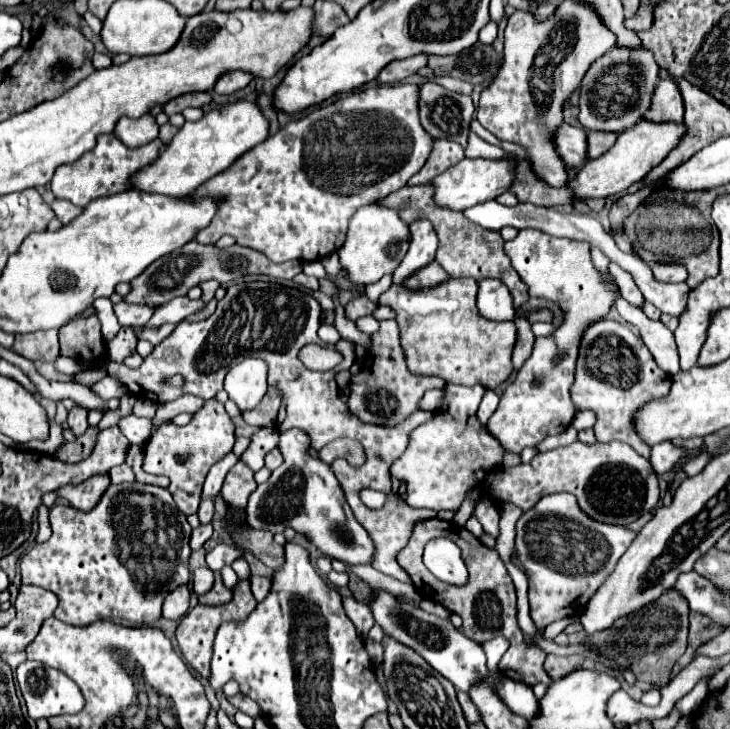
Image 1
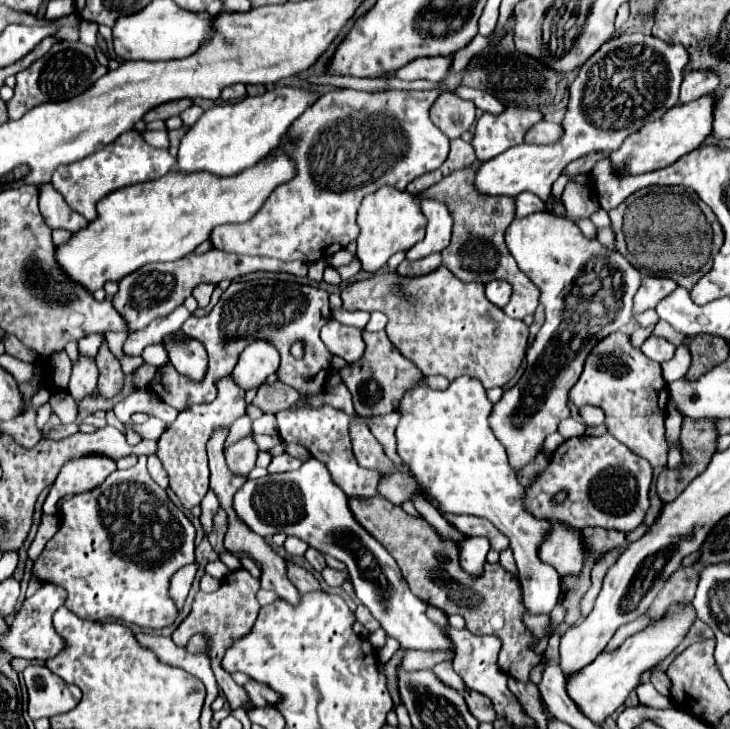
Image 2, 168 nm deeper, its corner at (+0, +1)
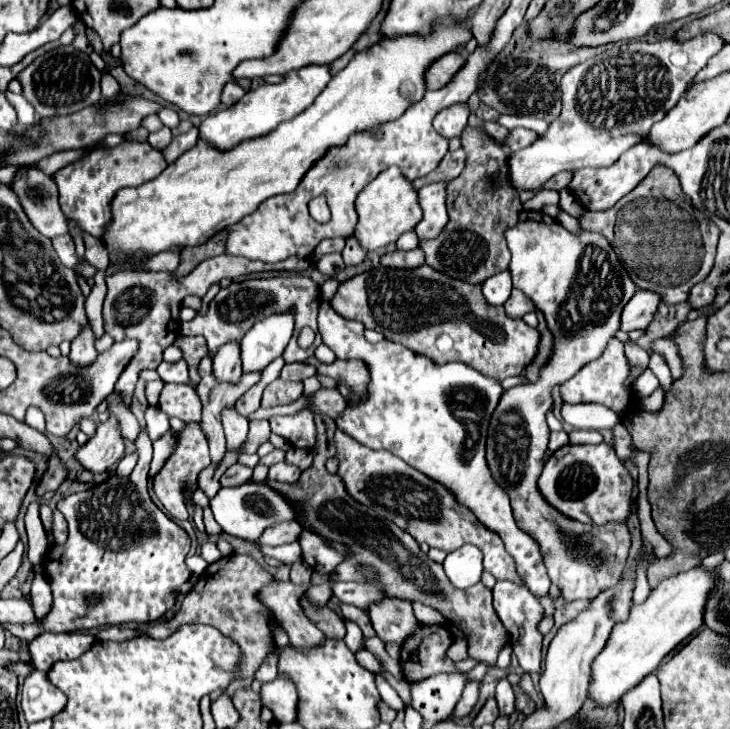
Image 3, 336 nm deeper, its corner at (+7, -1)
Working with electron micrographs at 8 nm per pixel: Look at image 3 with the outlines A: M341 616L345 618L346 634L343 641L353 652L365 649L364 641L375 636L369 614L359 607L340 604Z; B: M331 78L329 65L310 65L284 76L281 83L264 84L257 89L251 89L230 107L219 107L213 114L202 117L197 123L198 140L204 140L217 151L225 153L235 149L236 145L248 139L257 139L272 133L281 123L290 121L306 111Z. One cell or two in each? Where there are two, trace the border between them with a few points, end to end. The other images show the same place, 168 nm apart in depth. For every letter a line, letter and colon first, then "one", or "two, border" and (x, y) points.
A: two, border (345, 619), (350, 618), (359, 627), (362, 632), (361, 637), (364, 640)
B: one

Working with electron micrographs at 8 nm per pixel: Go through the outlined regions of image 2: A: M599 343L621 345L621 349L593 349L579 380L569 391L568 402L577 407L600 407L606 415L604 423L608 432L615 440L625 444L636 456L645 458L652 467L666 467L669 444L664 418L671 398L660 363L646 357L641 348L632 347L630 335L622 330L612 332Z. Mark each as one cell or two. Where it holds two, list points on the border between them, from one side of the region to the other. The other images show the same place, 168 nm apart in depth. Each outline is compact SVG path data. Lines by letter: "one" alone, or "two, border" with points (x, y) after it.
A: one

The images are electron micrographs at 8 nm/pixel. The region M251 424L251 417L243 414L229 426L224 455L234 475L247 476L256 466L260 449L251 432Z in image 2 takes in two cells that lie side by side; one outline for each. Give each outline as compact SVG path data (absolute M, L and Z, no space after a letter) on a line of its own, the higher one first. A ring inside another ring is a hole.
M243 414L243 416L235 420L233 424L229 426L229 436L227 436L224 448L227 448L231 443L236 443L236 441L241 440L241 438L246 437L246 435L252 434L251 424L251 417L247 414Z
M246 435L224 448L227 466L234 475L247 476L255 468L260 449L254 436Z

